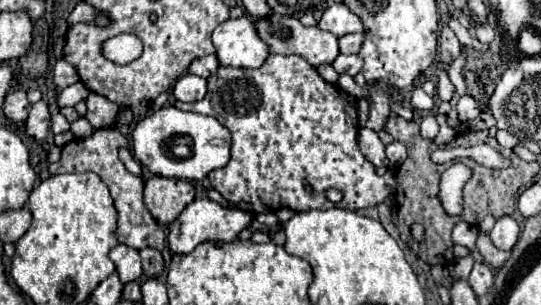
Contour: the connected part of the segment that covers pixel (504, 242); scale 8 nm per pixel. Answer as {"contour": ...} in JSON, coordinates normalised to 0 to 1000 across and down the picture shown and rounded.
{"contour":[[[924,711],[913,738],[913,751],[906,757],[909,797],[928,823],[943,823],[950,810],[950,797],[957,790],[957,770],[961,770],[961,744],[957,744],[954,718],[946,718],[946,711]]]}

